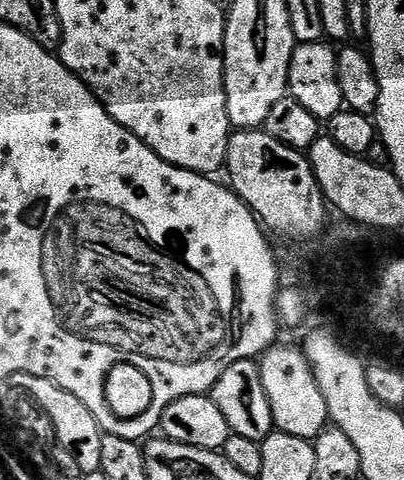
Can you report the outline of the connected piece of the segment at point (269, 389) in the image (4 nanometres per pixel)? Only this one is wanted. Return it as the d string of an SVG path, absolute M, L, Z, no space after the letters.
M279 347L268 348L258 361L261 386L265 386L275 428L285 434L293 434L293 438L314 441L329 424L325 394L321 394L321 386L306 355L300 349L298 352L295 348Z

